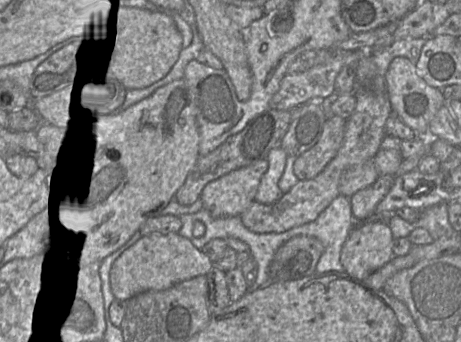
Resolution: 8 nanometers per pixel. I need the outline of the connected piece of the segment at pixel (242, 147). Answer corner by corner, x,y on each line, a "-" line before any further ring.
268,109
248,121
246,126
238,133
228,137
216,149
204,156
199,156
195,165
188,173
185,182
175,194
175,199
180,205
193,204
209,182
221,176
249,166
257,161
267,158
269,151
280,147
282,138
291,122
292,110

